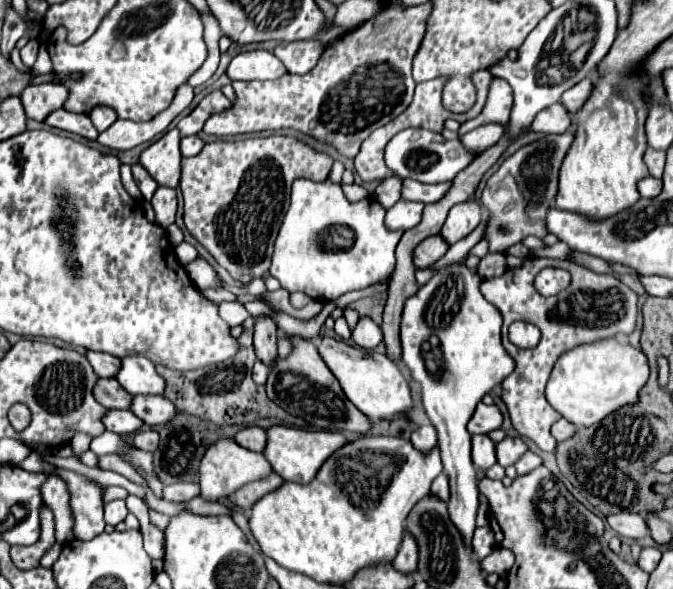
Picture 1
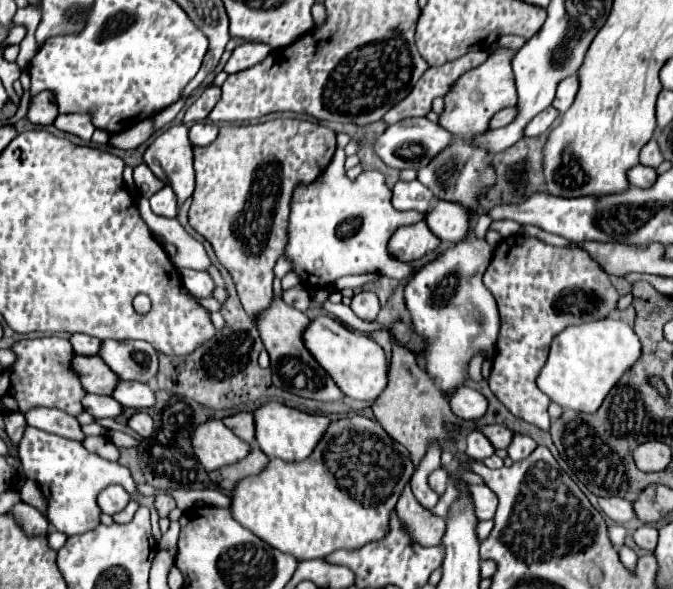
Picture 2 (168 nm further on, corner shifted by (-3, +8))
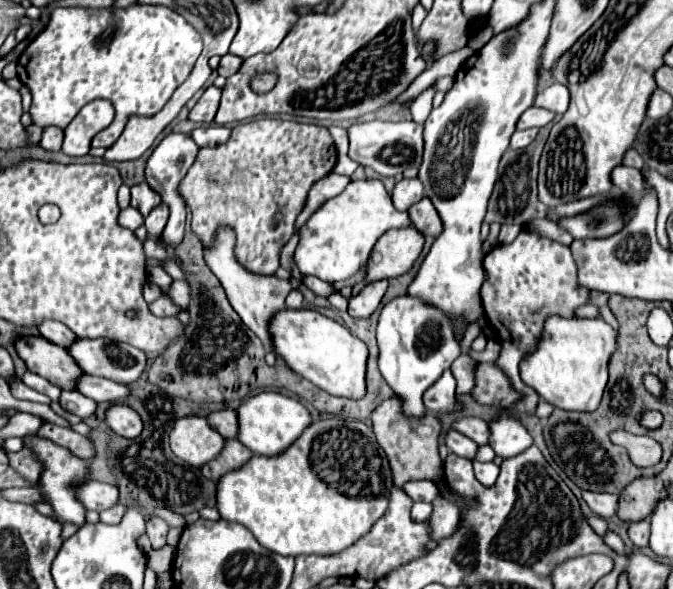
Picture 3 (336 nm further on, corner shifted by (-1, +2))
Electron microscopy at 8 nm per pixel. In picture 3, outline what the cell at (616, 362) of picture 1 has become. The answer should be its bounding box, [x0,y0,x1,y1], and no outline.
[521,316,617,412]

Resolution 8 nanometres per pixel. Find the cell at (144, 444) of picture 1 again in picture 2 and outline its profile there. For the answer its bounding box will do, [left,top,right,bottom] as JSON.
[127,412,153,438]

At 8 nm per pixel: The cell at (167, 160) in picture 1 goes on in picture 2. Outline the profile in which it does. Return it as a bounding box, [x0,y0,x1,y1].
[145,126,193,206]

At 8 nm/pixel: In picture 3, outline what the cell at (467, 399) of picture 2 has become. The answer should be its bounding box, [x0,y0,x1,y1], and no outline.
[423,370,463,414]

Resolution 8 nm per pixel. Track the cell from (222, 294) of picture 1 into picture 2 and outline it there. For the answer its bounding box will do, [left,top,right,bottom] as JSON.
[179,268,213,298]

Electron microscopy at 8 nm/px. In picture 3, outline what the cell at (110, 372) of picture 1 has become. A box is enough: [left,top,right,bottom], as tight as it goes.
[39,320,75,350]

